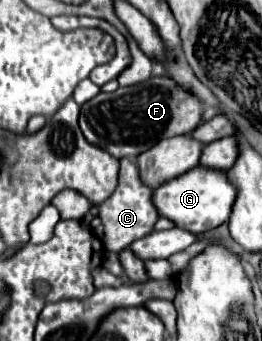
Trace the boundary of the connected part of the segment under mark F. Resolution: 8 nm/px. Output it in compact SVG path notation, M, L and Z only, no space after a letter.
M155 75L133 87L119 87L115 93L99 93L81 105L79 127L89 143L105 149L115 159L137 157L161 139L187 135L201 123L203 105L191 93L179 89L167 75Z

